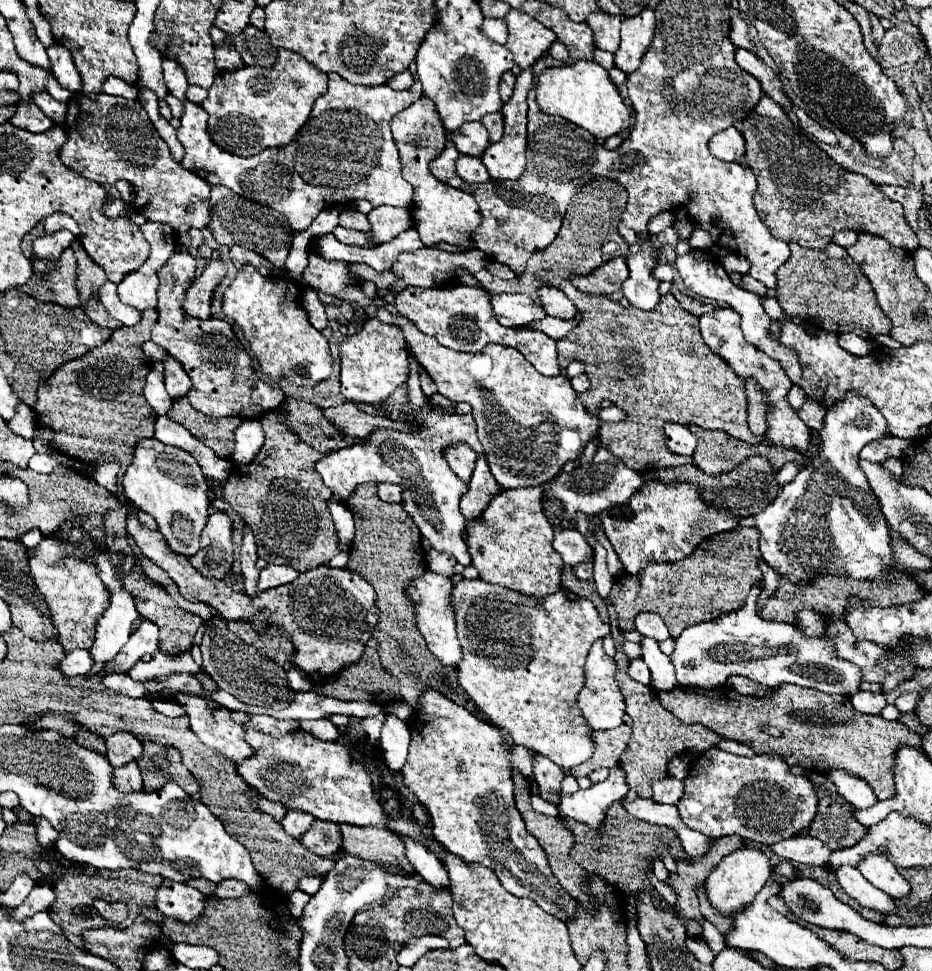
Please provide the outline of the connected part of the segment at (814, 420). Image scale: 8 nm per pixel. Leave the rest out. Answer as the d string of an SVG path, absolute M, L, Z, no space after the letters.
M805 399L805 403L801 405L799 409L799 417L813 429L813 431L819 431L821 425L823 425L823 415L825 415L825 409L821 403L813 401L813 399Z

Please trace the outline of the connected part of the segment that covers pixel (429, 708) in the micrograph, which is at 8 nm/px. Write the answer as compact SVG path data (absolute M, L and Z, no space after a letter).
M433 687L421 691L417 711L413 711L411 723L407 725L411 731L411 753L401 769L401 777L405 787L429 809L433 837L465 863L483 863L485 867L491 867L497 873L501 885L511 895L533 899L543 911L561 921L571 919L575 915L575 901L553 877L541 845L537 843L537 839L531 837L531 833L527 833L513 799L511 773L517 767L523 775L531 775L533 751L517 745L507 745L503 741L503 733L497 727L481 721L471 711L457 705Z

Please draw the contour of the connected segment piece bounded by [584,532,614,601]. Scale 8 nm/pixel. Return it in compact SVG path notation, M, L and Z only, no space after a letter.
M590 532L584 536L586 541L594 548L594 565L593 579L596 590L600 597L607 601L609 598L611 587L613 586L614 577L609 573L606 563L606 550L599 544Z

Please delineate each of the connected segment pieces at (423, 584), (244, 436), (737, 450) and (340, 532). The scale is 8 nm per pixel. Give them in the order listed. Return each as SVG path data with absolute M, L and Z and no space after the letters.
M427 571L423 577L415 579L409 587L409 597L417 603L417 625L419 631L423 633L429 651L443 663L449 667L457 667L461 663L461 645L457 639L457 629L455 629L455 617L453 611L449 609L449 597L451 597L451 579L445 575L437 575L433 571Z
M243 419L235 429L235 453L229 461L232 466L247 465L259 453L265 435L257 420L259 419Z
M689 425L691 433L697 437L697 449L693 453L693 463L705 471L705 473L711 473L711 475L717 475L717 473L723 473L723 471L731 471L735 465L739 465L741 461L745 461L749 455L761 455L761 457L767 457L771 461L771 467L775 471L781 469L783 463L787 461L799 461L801 455L799 453L793 453L793 451L785 451L785 449L777 449L777 447L771 447L771 445L749 445L745 441L739 441L735 437L731 437L729 433L725 431L713 431L713 429L703 429L703 427L697 427L697 425Z
M335 497L329 499L329 513L331 513L333 523L335 523L335 531L337 531L337 539L339 539L339 551L347 551L353 537L355 537L353 517L347 511L347 507L341 505L341 501L337 501Z

